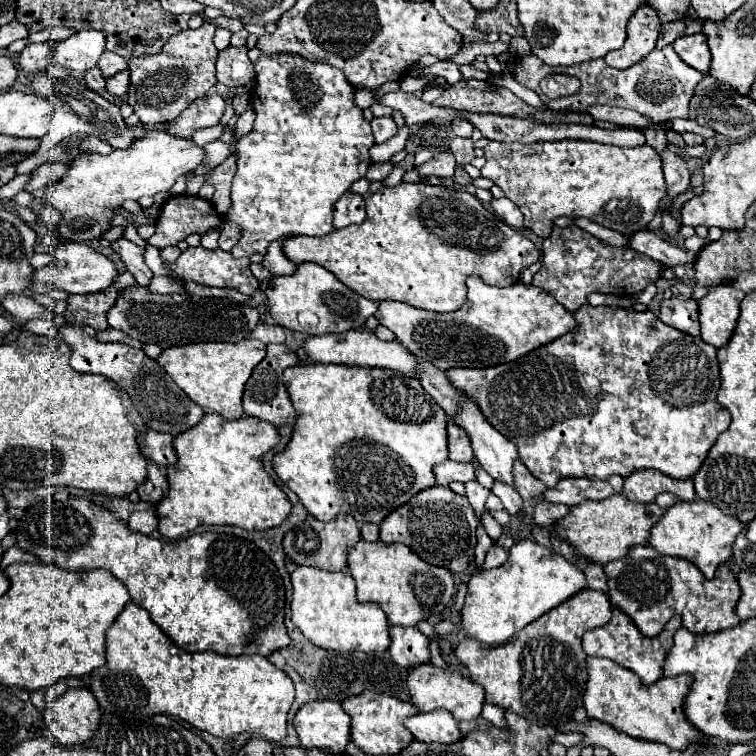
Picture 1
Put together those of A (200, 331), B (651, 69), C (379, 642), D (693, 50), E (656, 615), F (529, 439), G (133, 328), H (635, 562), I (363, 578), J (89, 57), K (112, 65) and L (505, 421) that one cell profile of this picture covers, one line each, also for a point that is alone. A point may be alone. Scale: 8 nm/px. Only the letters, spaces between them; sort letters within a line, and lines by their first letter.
A G
B
C
D
E H
F L
I
J
K

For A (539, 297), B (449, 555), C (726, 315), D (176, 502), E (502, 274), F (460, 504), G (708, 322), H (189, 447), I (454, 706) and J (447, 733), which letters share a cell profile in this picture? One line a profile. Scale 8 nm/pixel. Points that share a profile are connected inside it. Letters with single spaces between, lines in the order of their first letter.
A
B F
C G
D H
E
I
J

